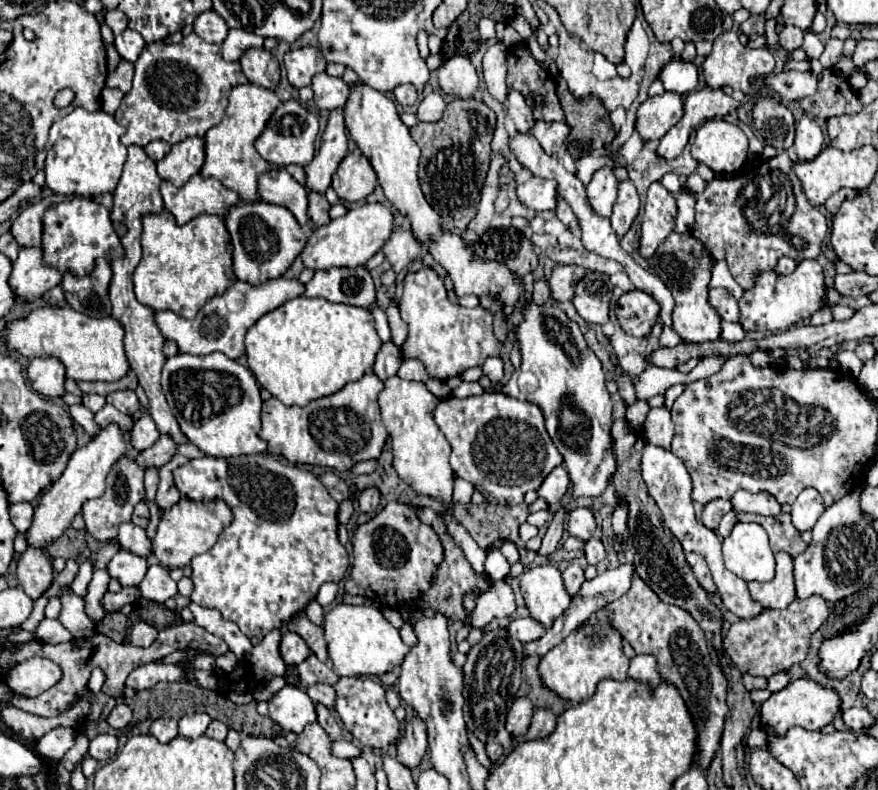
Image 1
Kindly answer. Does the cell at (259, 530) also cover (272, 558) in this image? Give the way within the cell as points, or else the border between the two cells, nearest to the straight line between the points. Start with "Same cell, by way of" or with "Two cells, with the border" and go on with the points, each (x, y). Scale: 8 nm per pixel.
Same cell, by way of (286, 543)

